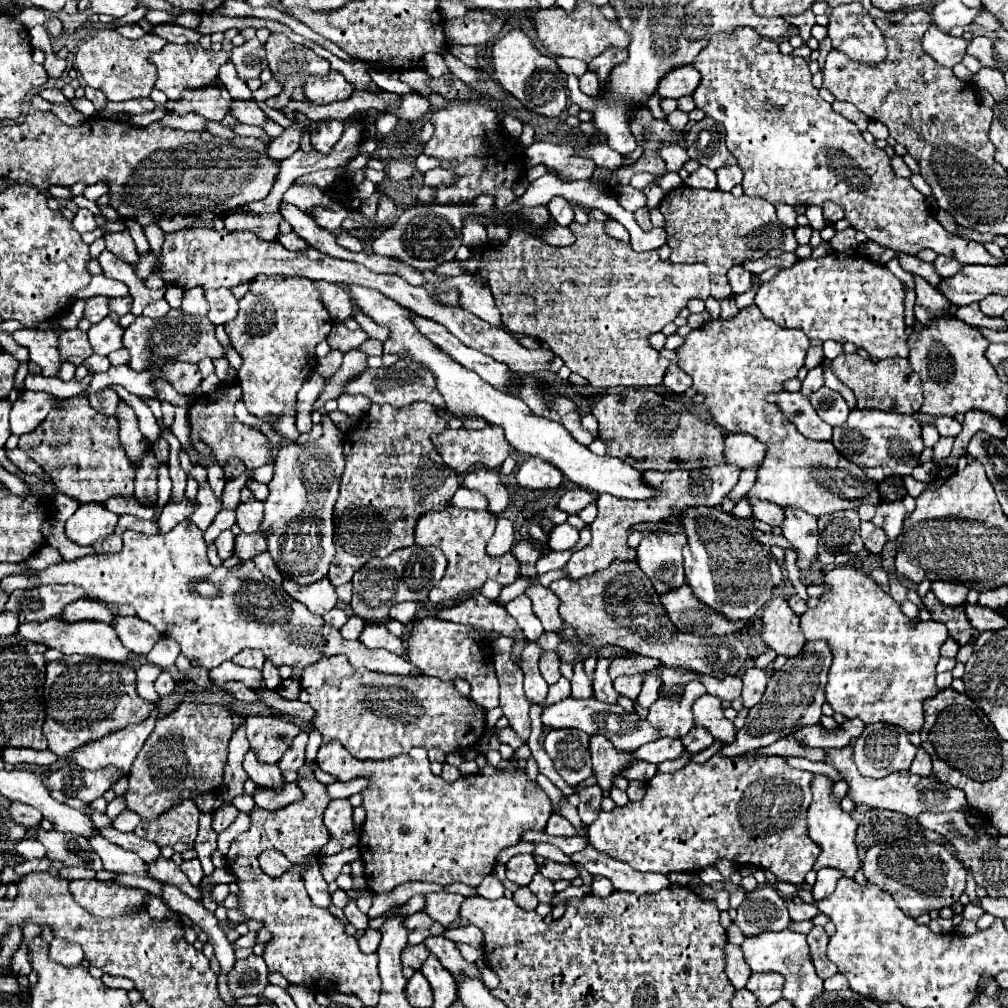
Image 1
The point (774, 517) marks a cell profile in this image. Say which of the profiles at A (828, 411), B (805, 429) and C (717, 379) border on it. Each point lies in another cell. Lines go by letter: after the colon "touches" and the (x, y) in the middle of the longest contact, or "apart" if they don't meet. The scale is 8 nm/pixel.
A: apart
B: apart
C: touches (766, 500)

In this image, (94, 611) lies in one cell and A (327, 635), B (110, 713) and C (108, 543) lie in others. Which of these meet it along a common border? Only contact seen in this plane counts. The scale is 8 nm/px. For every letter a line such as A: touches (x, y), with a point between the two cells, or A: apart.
A: touches (100, 602)
B: apart
C: apart

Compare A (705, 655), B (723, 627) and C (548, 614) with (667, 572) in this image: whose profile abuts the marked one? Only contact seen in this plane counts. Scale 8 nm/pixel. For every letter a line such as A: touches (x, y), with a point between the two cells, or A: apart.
A: touches (648, 577)
B: touches (675, 587)
C: apart

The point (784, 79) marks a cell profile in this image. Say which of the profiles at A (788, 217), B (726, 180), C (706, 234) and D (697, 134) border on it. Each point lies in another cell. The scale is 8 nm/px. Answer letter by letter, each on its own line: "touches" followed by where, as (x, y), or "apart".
A: touches (784, 203)
B: touches (742, 173)
C: touches (759, 196)
D: touches (725, 137)

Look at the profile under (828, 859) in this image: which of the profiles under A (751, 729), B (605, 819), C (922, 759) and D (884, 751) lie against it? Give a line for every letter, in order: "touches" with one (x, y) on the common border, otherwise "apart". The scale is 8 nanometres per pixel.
A: apart
B: touches (807, 823)
C: apart
D: apart

